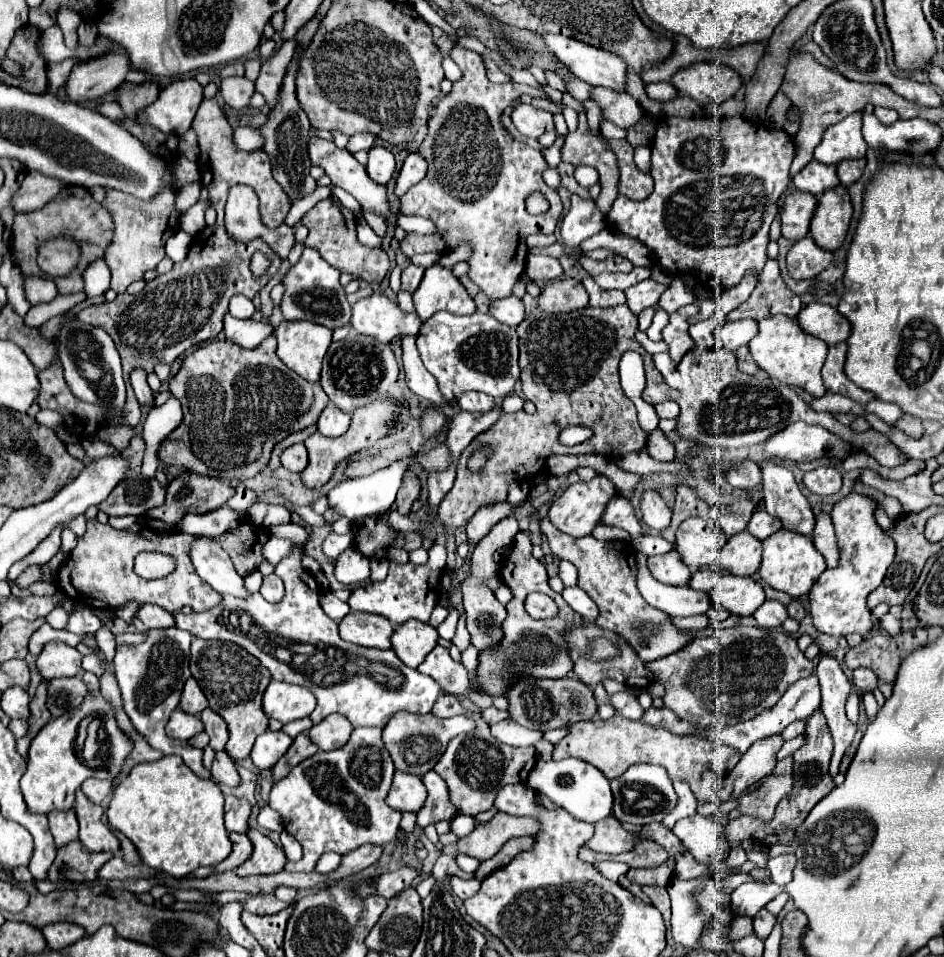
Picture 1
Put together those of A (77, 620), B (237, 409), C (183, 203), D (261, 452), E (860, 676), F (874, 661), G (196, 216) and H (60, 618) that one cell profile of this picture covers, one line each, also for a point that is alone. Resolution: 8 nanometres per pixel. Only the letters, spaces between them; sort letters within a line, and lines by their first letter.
A
B D
C
E
F
G
H

